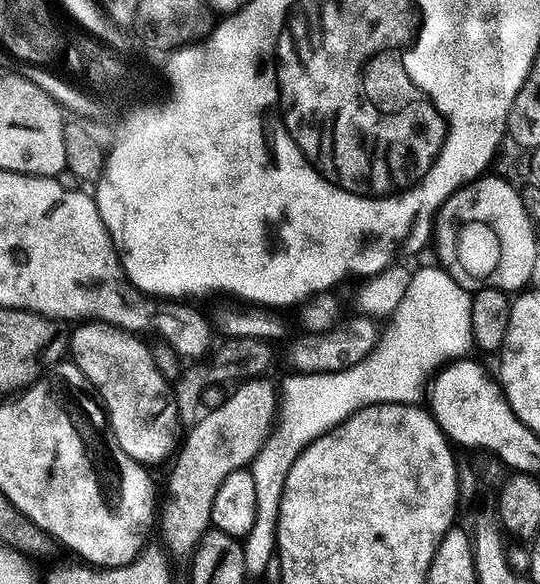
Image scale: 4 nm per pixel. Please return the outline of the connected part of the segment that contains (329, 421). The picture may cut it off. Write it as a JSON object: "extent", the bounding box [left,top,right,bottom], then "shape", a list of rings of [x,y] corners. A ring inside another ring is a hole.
{"extent":[249,267,472,531],"shape":[[[442,267],[435,269],[415,269],[409,279],[409,287],[401,298],[396,309],[389,316],[387,329],[379,334],[379,341],[353,367],[336,373],[301,373],[292,372],[292,377],[281,381],[279,395],[279,411],[275,419],[275,427],[265,439],[261,451],[251,461],[249,466],[253,475],[253,484],[257,494],[257,519],[253,527],[263,527],[263,531],[275,531],[279,508],[281,507],[281,495],[285,491],[285,479],[289,475],[289,467],[309,447],[309,443],[316,441],[321,435],[325,435],[333,427],[337,427],[347,417],[352,417],[359,409],[370,405],[410,405],[418,402],[419,392],[424,392],[425,382],[429,375],[434,374],[444,363],[452,359],[464,356],[467,348],[472,348],[470,329],[470,307],[472,294],[453,280],[447,270]]]}

